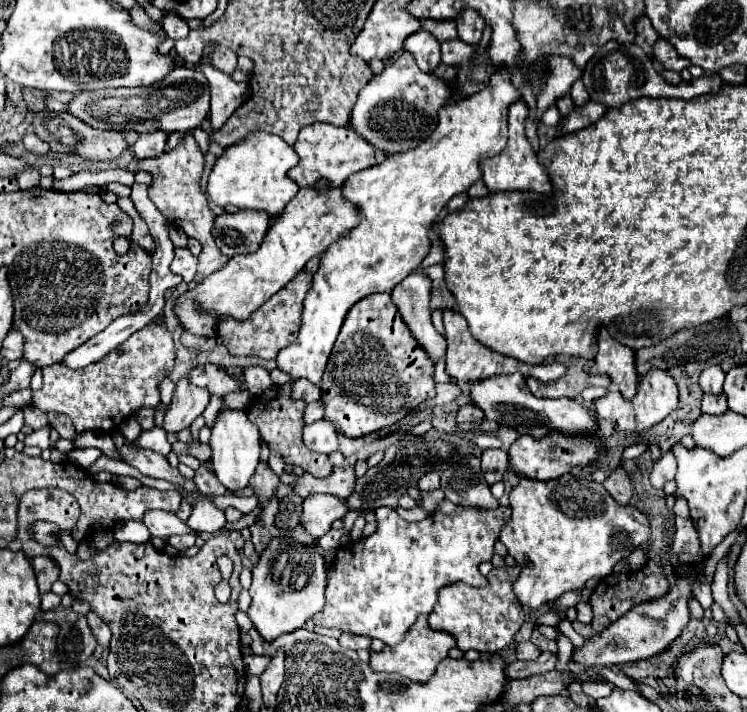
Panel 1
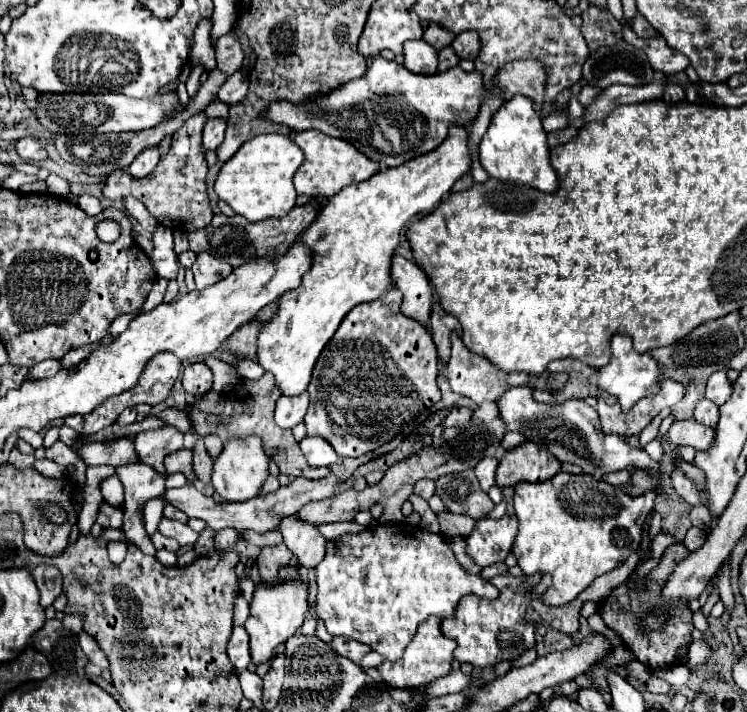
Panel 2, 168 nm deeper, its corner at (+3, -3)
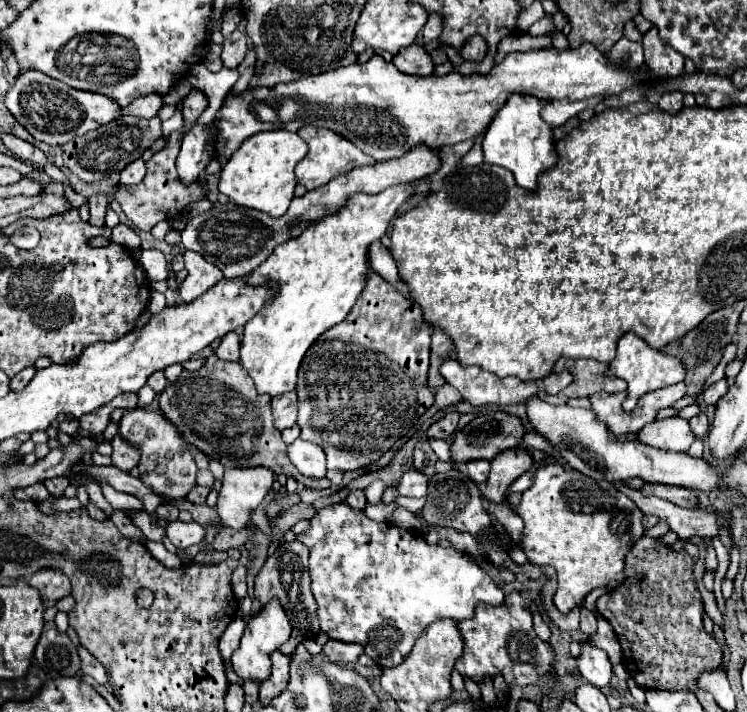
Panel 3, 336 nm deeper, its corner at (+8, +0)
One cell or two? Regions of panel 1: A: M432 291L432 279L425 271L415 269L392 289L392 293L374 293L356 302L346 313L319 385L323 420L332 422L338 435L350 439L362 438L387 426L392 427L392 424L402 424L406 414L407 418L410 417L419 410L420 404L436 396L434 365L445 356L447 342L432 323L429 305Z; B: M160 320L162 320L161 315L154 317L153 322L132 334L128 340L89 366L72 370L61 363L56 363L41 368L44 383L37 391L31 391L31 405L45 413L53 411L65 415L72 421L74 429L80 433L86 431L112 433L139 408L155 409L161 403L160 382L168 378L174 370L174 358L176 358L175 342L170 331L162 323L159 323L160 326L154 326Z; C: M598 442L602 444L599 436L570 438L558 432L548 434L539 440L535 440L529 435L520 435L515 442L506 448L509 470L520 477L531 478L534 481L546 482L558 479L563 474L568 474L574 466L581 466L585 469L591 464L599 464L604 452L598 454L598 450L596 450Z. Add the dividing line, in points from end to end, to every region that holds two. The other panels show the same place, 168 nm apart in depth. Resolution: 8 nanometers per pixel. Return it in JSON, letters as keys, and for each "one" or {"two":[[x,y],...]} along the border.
{"A":{"two":[[391,293],[390,297],[393,304],[407,328],[435,362]]},"B":"one","C":"one"}

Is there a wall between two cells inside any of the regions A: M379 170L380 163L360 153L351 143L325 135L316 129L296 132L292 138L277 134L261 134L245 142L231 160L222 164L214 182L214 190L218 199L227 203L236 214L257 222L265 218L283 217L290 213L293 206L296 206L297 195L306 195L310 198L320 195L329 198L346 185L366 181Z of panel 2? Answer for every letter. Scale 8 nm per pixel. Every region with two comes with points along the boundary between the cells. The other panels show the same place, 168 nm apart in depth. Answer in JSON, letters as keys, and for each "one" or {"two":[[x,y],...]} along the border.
{"A":{"two":[[293,137],[294,142],[303,153],[303,160],[292,177],[294,189],[298,194]]}}

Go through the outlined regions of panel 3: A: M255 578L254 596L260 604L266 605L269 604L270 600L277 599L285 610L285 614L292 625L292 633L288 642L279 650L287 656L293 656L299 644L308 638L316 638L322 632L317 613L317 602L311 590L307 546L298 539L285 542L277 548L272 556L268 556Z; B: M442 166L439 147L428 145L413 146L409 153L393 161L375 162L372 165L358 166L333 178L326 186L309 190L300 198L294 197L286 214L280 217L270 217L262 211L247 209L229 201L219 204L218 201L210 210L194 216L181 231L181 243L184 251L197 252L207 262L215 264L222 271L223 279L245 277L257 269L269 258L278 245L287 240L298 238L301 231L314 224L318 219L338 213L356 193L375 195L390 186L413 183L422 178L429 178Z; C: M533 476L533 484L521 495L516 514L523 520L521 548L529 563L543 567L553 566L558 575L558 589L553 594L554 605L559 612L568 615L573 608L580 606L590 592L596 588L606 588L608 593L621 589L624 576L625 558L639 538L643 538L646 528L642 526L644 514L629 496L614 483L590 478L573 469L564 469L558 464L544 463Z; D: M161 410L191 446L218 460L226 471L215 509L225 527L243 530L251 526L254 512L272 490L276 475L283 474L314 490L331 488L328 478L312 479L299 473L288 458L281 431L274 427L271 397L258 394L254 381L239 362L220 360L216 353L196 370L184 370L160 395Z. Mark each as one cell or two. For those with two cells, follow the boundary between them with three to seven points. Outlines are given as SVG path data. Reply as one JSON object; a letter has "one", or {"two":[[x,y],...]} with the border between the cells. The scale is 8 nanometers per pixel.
{"A":"one","B":"one","C":"one","D":{"two":[[226,469],[262,466],[268,468],[275,475]]}}

